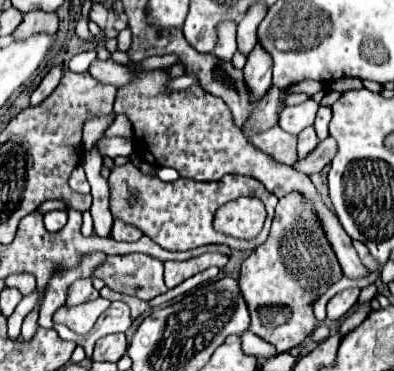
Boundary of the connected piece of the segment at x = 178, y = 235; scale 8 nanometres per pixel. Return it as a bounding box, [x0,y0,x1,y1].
[109,163,277,253]

